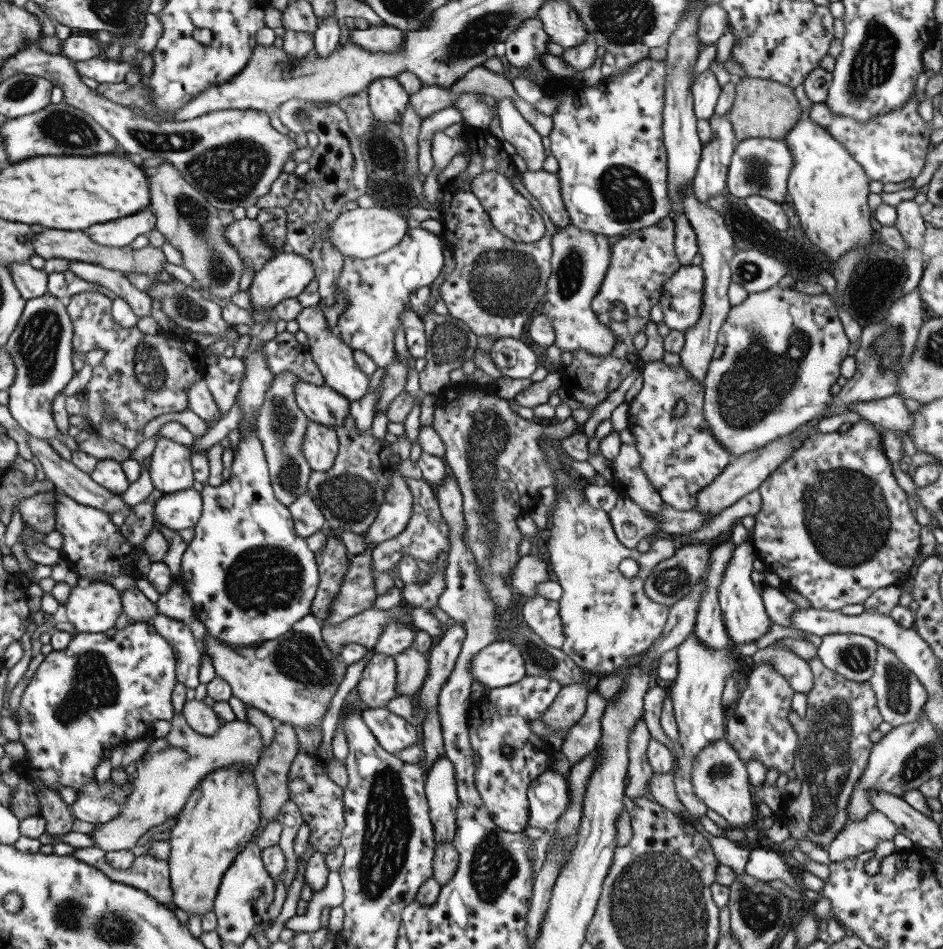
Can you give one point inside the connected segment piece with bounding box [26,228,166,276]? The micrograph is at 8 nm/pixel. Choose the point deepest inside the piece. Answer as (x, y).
(71, 245)

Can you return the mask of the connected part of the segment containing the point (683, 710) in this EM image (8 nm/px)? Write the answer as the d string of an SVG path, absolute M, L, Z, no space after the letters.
M693 631L681 645L676 647L677 674L667 688L668 698L672 703L672 713L678 730L681 747L674 751L676 762L671 770L676 790L676 797L685 807L687 814L698 819L708 809L693 792L690 783L690 770L694 756L706 744L724 738L724 710L721 706L721 693L725 687L725 679L735 672L735 659L729 650L712 649L693 634Z

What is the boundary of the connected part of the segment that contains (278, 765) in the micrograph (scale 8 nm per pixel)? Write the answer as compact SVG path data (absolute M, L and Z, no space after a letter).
M278 724L274 727L274 735L271 742L264 747L258 761L253 766L252 773L260 798L260 818L261 822L273 820L278 813L281 805L289 798L288 794L288 772L298 753L299 745L297 743L297 736L293 731L291 725Z

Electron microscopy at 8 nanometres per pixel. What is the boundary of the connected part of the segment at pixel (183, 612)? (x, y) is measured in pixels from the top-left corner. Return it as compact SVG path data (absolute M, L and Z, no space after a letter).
M178 581L173 582L167 592L159 594L155 606L159 614L179 620L179 622L188 622L193 616L193 602Z

